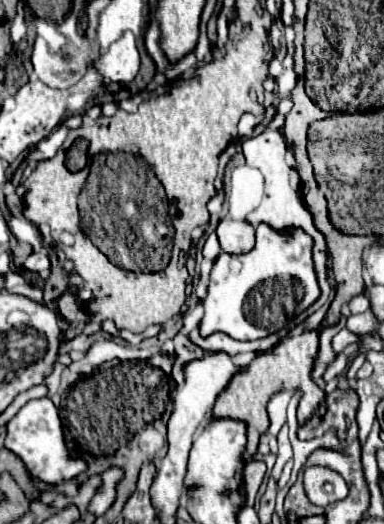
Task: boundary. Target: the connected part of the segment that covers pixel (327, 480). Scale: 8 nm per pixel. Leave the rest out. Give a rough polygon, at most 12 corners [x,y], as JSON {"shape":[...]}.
{"shape":[[326,466],[304,472],[312,504],[328,506],[348,496],[340,474]]}

